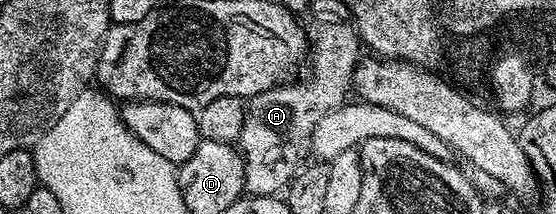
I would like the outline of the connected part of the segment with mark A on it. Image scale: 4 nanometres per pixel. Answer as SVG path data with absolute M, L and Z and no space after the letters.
M328 22L311 31L312 71L305 82L292 80L287 84L271 86L266 92L254 95L247 103L244 123L240 125L238 149L244 156L244 189L249 195L279 195L301 169L300 157L309 149L314 124L318 124L326 112L343 106L349 97L351 75L361 59L362 43L355 25L347 25Z

